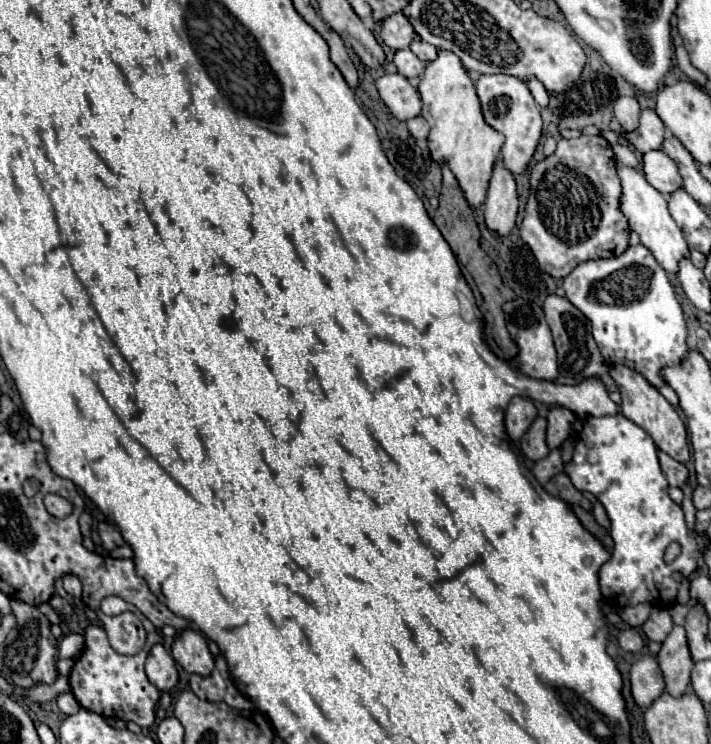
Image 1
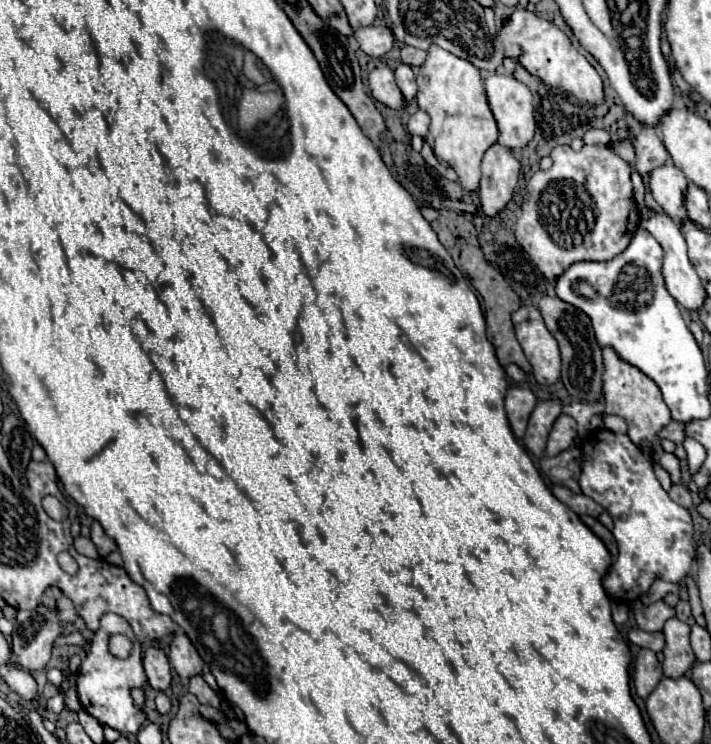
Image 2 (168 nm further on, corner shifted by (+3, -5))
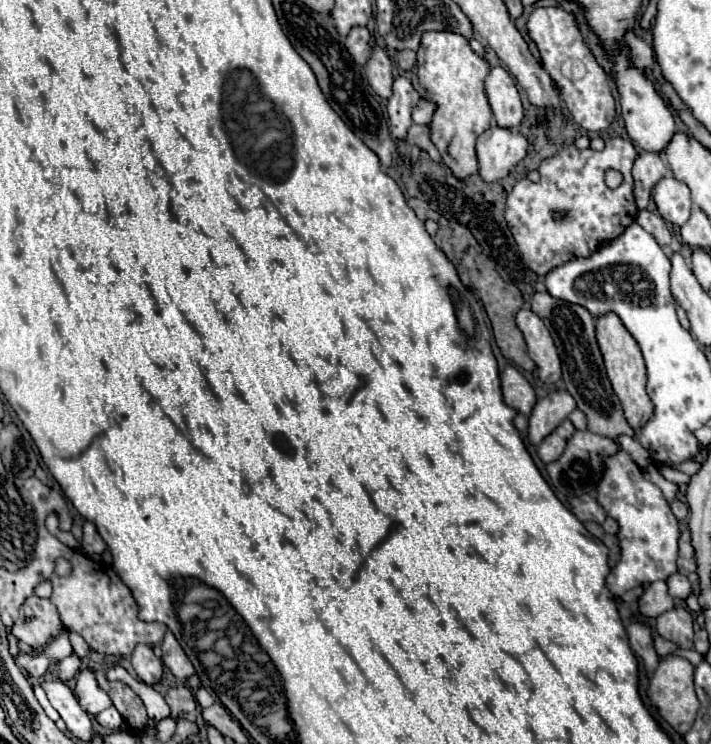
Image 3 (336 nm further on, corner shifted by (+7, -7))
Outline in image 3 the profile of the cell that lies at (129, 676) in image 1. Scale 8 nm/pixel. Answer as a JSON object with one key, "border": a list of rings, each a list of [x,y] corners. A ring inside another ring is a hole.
{"border":[[[82,669],[80,675],[76,677],[76,697],[84,707],[84,711],[92,715],[98,715],[106,707],[112,707],[110,697],[98,687],[94,673],[90,669]]]}

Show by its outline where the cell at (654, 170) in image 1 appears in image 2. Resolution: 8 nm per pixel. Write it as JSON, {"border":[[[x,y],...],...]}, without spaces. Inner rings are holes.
{"border":[[[672,163],[654,169],[648,179],[648,187],[654,199],[674,219],[686,219],[686,207],[684,207],[686,185],[688,181],[684,173]]]}

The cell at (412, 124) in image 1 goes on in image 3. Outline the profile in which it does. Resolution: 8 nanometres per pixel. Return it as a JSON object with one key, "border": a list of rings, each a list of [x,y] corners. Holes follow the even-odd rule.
{"border":[[[420,99],[418,105],[414,107],[412,111],[412,119],[414,123],[420,123],[420,125],[428,125],[432,121],[432,115],[436,111],[436,103],[434,101],[426,101],[426,99]]]}

